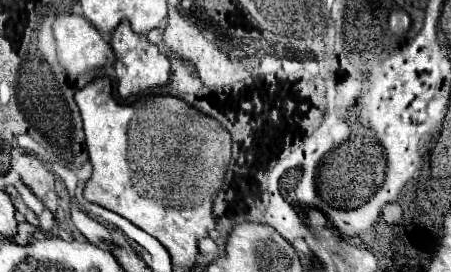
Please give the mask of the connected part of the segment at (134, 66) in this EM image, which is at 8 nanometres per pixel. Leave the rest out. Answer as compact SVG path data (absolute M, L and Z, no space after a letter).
M121 21L119 27L111 35L111 47L115 51L115 71L117 71L117 89L123 99L131 95L145 93L149 89L161 89L171 81L171 61L163 55L155 45L147 41L145 35L137 35L131 31L129 21Z

